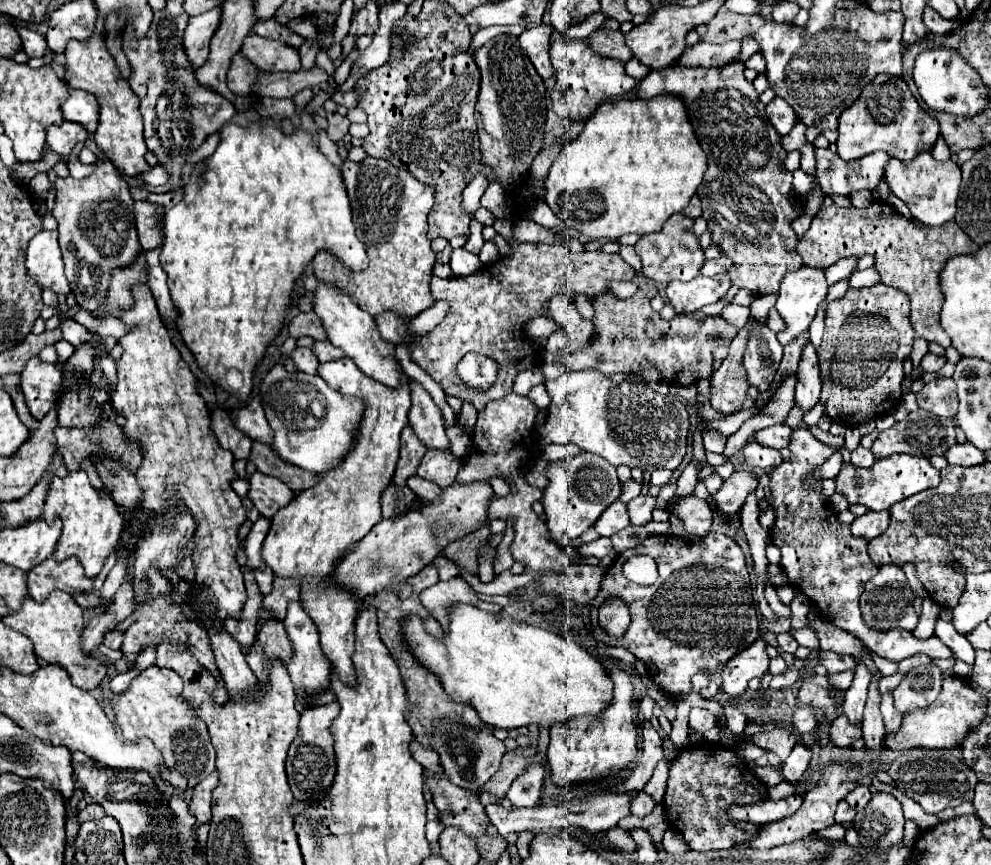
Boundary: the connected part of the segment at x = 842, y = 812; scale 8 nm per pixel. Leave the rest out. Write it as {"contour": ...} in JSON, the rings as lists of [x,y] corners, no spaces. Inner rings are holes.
{"contour":[[[840,800],[838,810],[836,810],[836,822],[840,822],[840,824],[844,824],[844,822],[852,822],[854,816],[856,816],[856,810],[850,808],[850,806],[846,804],[846,800]]]}

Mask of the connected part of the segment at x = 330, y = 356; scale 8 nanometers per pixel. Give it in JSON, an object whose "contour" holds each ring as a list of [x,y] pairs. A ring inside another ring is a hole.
{"contour":[[[310,336],[298,338],[298,346],[308,346],[308,348],[312,348],[312,350],[316,352],[316,356],[318,356],[320,362],[324,362],[324,360],[336,360],[336,358],[342,358],[342,356],[344,356],[344,354],[340,352],[340,348],[332,346],[328,340],[314,340],[314,338],[310,338]]]}

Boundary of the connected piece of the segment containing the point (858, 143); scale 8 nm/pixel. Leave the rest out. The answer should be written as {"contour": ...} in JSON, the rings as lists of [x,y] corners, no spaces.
{"contour":[[[880,74],[872,84],[864,86],[864,92],[840,118],[838,118],[838,156],[846,162],[858,160],[876,150],[886,152],[902,162],[912,160],[916,152],[932,150],[938,140],[938,122],[920,108],[916,98],[910,94],[908,84],[900,76]]]}

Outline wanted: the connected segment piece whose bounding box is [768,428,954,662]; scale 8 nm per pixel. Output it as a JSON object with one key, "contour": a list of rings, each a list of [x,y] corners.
{"contour":[[[808,428],[794,430],[792,444],[788,448],[792,452],[790,460],[772,468],[768,476],[772,490],[772,510],[776,514],[772,524],[772,542],[782,552],[780,566],[786,572],[790,584],[798,586],[818,606],[822,616],[826,616],[838,628],[858,636],[870,652],[882,658],[900,662],[922,652],[930,658],[954,658],[954,652],[936,636],[930,640],[916,640],[912,632],[902,632],[902,628],[876,632],[864,624],[858,608],[858,598],[864,590],[864,584],[878,572],[878,566],[868,556],[868,540],[854,536],[850,532],[850,524],[842,524],[828,508],[828,502],[822,496],[822,482],[816,482],[810,488],[804,484],[808,474],[822,465],[834,450],[820,444]]]}

